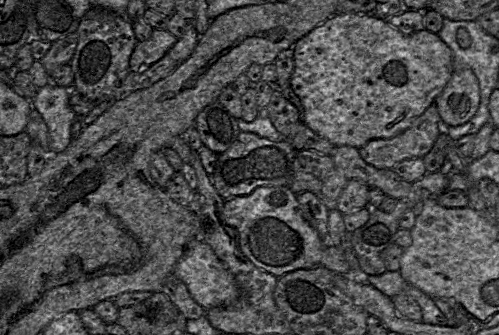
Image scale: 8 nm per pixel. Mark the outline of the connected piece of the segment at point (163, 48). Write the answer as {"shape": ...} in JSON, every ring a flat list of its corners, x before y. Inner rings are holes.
{"shape":[[154,29,148,40,138,42,130,56,130,72,140,72,163,58,177,42,166,30]]}

